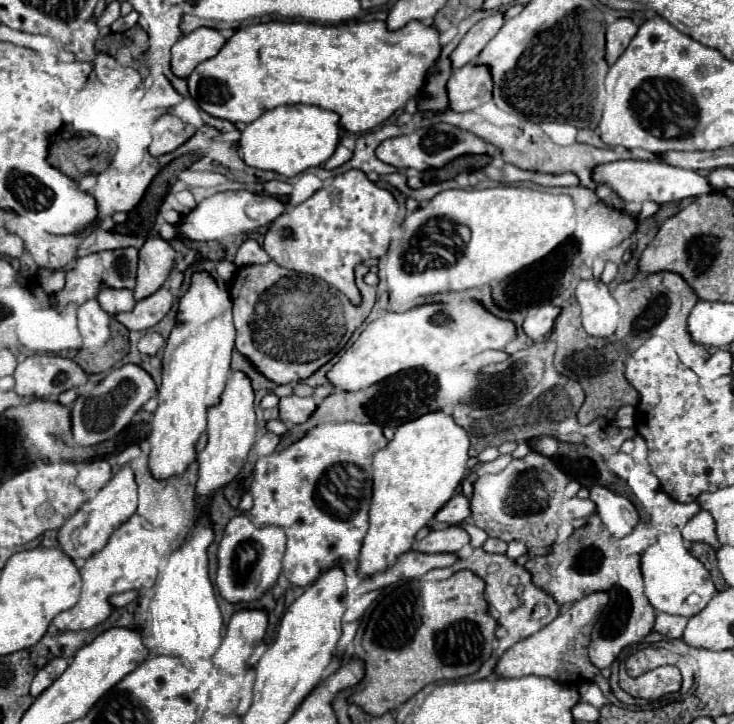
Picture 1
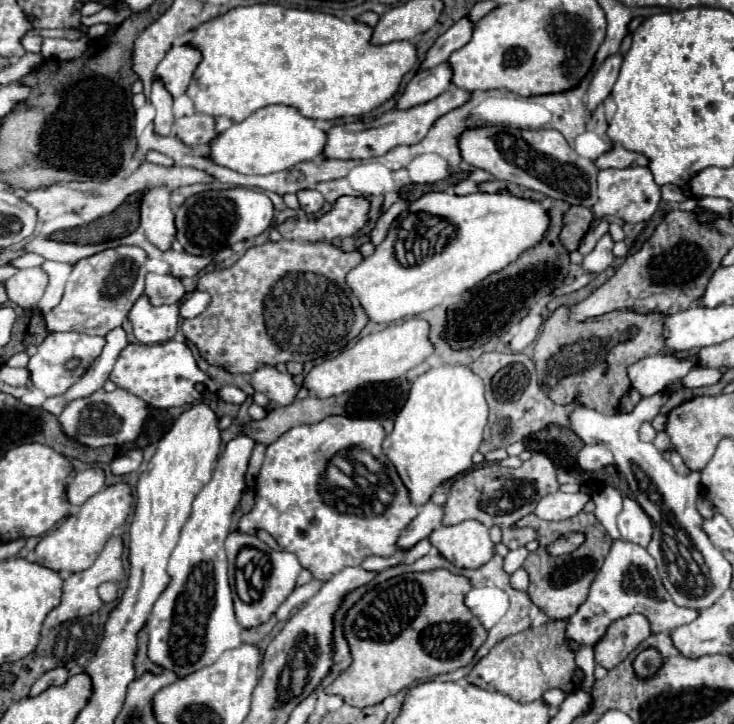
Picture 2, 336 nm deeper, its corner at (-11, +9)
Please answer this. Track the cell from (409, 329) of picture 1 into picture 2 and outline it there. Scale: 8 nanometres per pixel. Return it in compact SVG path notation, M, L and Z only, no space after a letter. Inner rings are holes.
M412 317L396 325L388 325L386 329L362 337L352 349L342 351L334 359L326 359L310 369L310 373L304 377L304 387L310 391L310 395L318 399L336 397L346 391L352 391L366 383L382 383L404 377L412 367L420 365L428 355L432 355L434 347L428 341L428 323Z

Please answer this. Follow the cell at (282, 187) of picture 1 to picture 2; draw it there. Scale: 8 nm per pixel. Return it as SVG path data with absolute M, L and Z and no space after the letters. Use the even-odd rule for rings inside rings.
M300 191L298 193L298 201L300 201L300 207L306 211L306 213L318 213L324 205L324 197L318 193L318 191Z

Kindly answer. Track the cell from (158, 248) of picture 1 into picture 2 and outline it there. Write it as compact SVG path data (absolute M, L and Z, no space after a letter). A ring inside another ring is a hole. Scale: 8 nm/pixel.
M154 187L142 195L140 201L140 227L148 241L166 251L172 247L176 227L174 213L170 209L170 191L166 187Z

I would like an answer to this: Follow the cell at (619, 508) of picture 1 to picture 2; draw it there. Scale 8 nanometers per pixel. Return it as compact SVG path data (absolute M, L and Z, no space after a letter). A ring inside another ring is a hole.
M624 499L624 509L618 515L618 529L620 535L630 543L648 547L652 541L652 519L634 499Z

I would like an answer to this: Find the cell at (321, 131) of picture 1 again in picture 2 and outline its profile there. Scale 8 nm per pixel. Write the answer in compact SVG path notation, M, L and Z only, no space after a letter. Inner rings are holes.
M268 105L252 113L242 123L232 123L230 129L222 131L208 157L222 167L234 169L246 175L268 175L290 169L302 161L310 161L324 149L326 133L316 127L314 119L302 117L294 107Z

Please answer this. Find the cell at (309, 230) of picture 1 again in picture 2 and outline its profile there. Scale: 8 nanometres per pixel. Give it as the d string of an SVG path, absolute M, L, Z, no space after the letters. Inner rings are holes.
M340 197L332 211L316 221L284 221L278 225L278 233L284 239L296 241L332 241L336 237L354 235L364 227L368 219L370 203L366 197Z

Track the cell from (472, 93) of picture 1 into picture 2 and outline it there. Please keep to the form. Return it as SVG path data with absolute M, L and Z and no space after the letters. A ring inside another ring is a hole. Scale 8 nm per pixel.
M454 87L454 89L438 95L436 99L432 99L424 105L418 105L418 107L412 107L406 111L388 111L370 123L356 121L356 123L334 125L326 131L326 145L324 145L322 155L326 159L332 159L332 157L334 159L372 159L372 157L384 155L386 151L398 147L398 145L414 145L426 137L428 129L434 125L434 121L438 117L460 107L462 103L466 103L468 97L470 97L468 91Z

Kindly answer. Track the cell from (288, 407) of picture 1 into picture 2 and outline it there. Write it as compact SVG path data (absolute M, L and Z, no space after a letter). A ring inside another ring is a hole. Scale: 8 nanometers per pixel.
M260 367L254 373L250 373L250 383L254 391L264 393L270 401L276 401L278 405L288 405L296 399L298 385L292 381L290 373L280 373L276 367Z

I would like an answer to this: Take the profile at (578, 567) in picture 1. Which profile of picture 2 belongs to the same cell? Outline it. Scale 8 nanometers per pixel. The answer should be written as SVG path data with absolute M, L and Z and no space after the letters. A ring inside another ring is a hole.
M584 511L580 513L580 517L572 517L566 521L542 521L536 515L528 515L520 523L530 525L538 533L538 543L540 543L540 547L534 553L530 553L528 559L524 561L524 569L530 575L528 595L530 595L532 603L538 605L550 621L572 617L576 613L576 609L580 607L580 603L584 603L584 599L588 595L588 587L590 587L596 571L600 571L600 567L606 559L606 557L600 557L598 551L610 551L610 545L612 545L610 535L602 527L602 523L594 517L594 513L584 513ZM574 529L578 529L586 535L586 543L578 551L574 551L572 555L552 559L544 551L544 547L548 543L552 543L552 539L556 539L556 535L564 535L564 533L574 531Z

